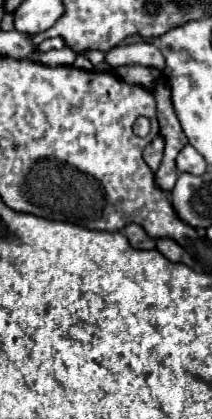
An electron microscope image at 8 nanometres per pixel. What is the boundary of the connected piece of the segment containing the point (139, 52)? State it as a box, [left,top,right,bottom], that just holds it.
[106,43,164,71]

